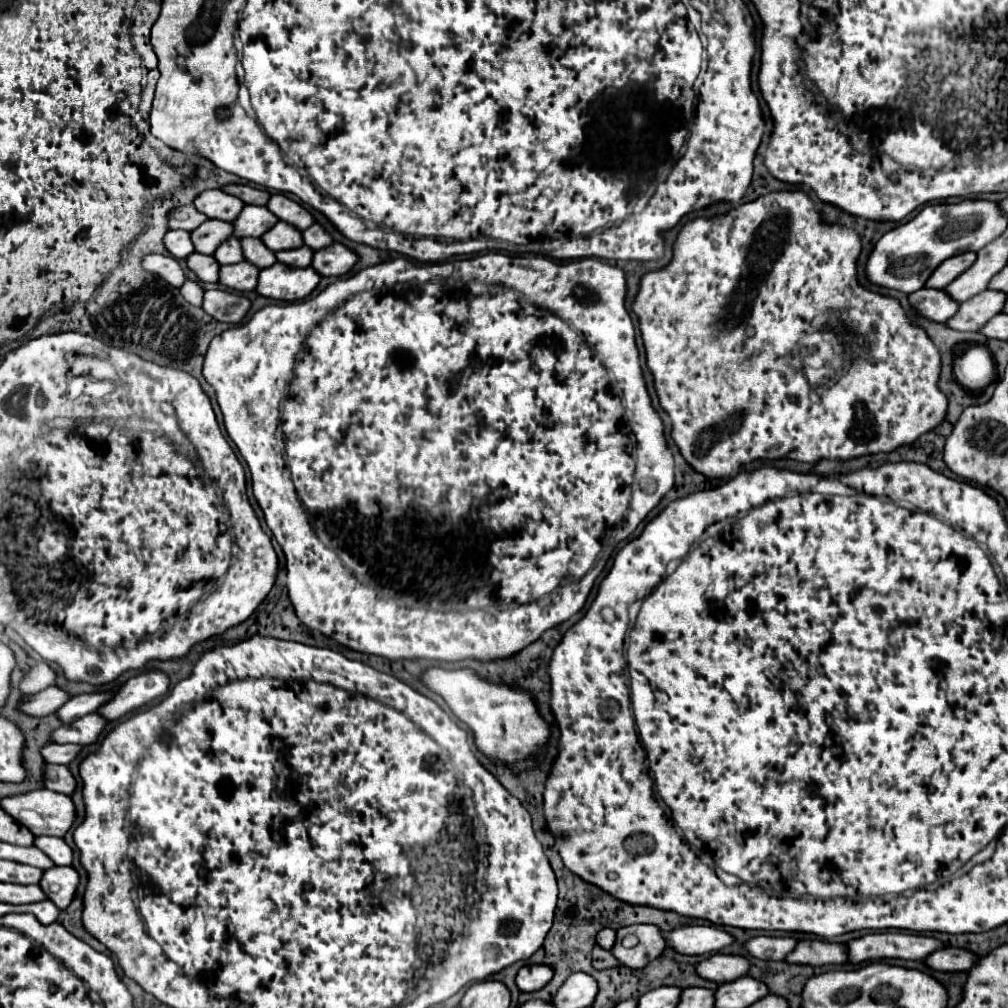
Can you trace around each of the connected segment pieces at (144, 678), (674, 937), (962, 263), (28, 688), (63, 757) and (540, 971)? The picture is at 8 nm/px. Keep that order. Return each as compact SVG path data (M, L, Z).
M148 671L148 673L140 673L136 677L130 677L116 693L110 701L106 701L104 705L100 705L100 709L96 711L100 717L104 717L106 721L114 721L120 719L128 713L134 713L136 709L140 709L142 705L146 705L148 701L168 693L168 675L164 675L162 671Z
M680 927L670 933L662 933L668 947L672 947L680 955L704 955L716 953L722 947L734 941L732 935L716 929L716 927Z
M962 253L962 255L954 255L954 257L942 261L936 267L936 271L930 275L930 279L926 281L926 287L928 289L944 289L960 273L964 273L974 261L976 261L976 253Z
M38 663L20 681L20 691L24 695L34 695L34 693L50 687L52 683L54 683L54 671L46 663Z
M48 743L40 749L40 755L46 763L60 763L68 765L80 751L80 745L58 745L58 743Z
M524 965L516 975L516 985L522 993L534 993L542 989L552 975L554 971L546 965Z

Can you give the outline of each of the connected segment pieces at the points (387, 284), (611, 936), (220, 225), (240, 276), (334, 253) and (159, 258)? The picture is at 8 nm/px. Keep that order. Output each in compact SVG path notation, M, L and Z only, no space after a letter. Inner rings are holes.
M486 253L486 255L472 257L472 259L456 259L456 273L454 273L454 261L418 265L410 259L400 257L400 259L394 259L394 261L386 261L386 263L362 269L360 273L356 273L348 279L338 279L338 281L330 283L316 297L302 299L302 301L296 301L296 303L286 303L286 305L268 305L268 307L256 311L250 317L250 321L246 321L244 325L236 325L232 329L226 329L218 337L214 337L214 341L208 347L206 359L204 359L204 377L216 391L218 405L222 409L224 425L226 425L226 431L228 431L230 439L236 443L240 455L248 463L248 469L252 473L254 497L258 499L258 503L264 511L266 525L270 527L272 535L276 537L276 541L280 543L280 547L286 555L290 601L296 609L296 615L300 617L300 621L304 625L308 625L310 629L320 631L326 637L336 639L340 645L344 645L348 649L354 649L358 653L378 655L378 657L384 657L388 661L398 661L398 659L430 659L430 661L444 661L444 663L456 663L456 661L462 661L462 659L494 661L494 659L508 659L508 657L516 655L526 645L540 639L540 635L544 631L548 631L552 627L558 627L560 623L568 621L574 613L578 613L584 607L584 603L588 599L588 593L594 587L596 577L602 573L606 561L610 559L614 547L620 541L628 539L634 533L634 529L644 521L648 511L652 511L660 503L660 499L674 487L674 457L672 457L672 453L668 449L668 443L666 443L666 437L664 437L664 423L662 423L660 415L656 413L656 409L652 407L652 399L650 399L646 383L644 383L644 375L642 375L642 369L640 369L640 363L638 363L634 325L632 325L632 319L630 319L630 315L624 307L624 297L626 297L624 271L618 269L618 267L606 265L598 259L582 259L582 261L574 261L574 263L568 263L568 265L560 265L560 263L552 263L552 259L542 257L542 255ZM368 571L370 571L370 575L374 575L378 579L382 575L390 575L390 589L394 589L394 593L398 593L398 597L402 597L402 601L394 601L394 597L392 599L380 597L370 585L366 585L364 581L358 579L358 575L364 577ZM466 599L468 601L476 599L476 605L468 609ZM486 599L492 599L500 607L500 611L492 619L484 619L484 607L482 605L484 605ZM406 603L422 607L422 609L408 607ZM426 605L438 605L440 611L428 609Z
M602 929L598 935L596 935L596 943L602 947L602 949L610 949L616 941L616 933L612 929Z
M206 221L198 229L190 231L190 239L196 253L212 255L218 243L230 237L230 223L226 221Z
M246 261L242 263L234 263L234 265L224 265L220 267L220 275L218 275L218 283L224 285L226 289L234 289L234 291L254 291L256 283L258 283L258 269L254 269L254 265L246 265Z
M334 243L314 253L310 265L322 277L340 277L340 275L346 275L354 267L356 259L358 257L348 247L344 247L342 243Z
M146 255L142 259L142 269L158 275L170 287L180 287L186 281L180 263L174 261L174 257L170 257L170 255Z

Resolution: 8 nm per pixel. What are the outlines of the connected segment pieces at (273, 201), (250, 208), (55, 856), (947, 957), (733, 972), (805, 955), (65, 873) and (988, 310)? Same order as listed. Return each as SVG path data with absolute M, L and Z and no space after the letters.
M272 193L270 201L266 203L266 207L280 219L286 221L288 225L300 229L308 229L314 223L314 217L296 201L284 197L282 193Z
M244 205L240 215L232 223L232 237L244 239L244 237L262 237L270 225L274 225L278 219L266 209L256 205Z
M36 837L34 847L42 849L54 865L72 865L72 849L60 837Z
M942 947L934 953L930 953L930 957L924 959L924 963L932 969L932 971L946 971L946 973L954 973L954 971L968 971L970 965L974 963L974 955L966 949L956 949L956 947Z
M716 953L714 957L708 957L698 965L698 975L706 981L728 983L728 981L736 981L738 977L746 975L746 965L748 961L740 955Z
M804 939L786 955L786 963L810 967L842 965L846 963L846 945L828 943L820 939Z
M50 867L42 873L38 885L58 909L66 909L72 903L78 879L80 877L72 867Z
M986 289L970 301L960 303L956 315L950 317L946 325L956 331L978 331L990 317L1002 311L1002 301L1006 301L1006 293Z

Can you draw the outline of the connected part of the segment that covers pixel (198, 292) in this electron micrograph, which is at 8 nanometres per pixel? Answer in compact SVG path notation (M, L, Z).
M186 281L182 287L180 287L180 295L190 303L190 305L196 305L200 307L202 303L202 287L196 283L196 281Z

